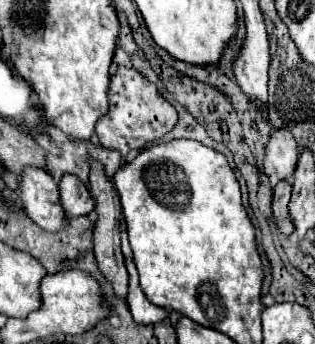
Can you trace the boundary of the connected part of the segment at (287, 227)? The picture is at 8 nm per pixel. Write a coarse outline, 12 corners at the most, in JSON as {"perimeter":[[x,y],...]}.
{"perimeter":[[274,186],[272,218],[280,234],[290,236],[294,224],[288,218],[292,186]]}

